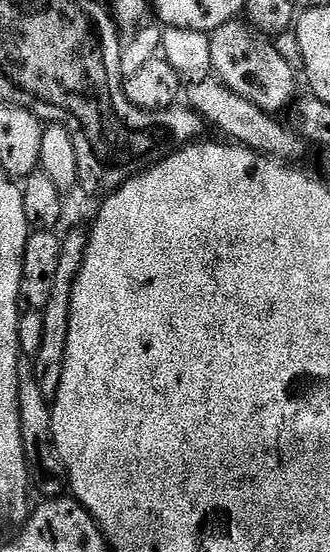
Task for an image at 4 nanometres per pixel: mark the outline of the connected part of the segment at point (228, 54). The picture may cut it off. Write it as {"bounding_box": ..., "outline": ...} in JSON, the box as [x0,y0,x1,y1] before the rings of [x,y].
{"bounding_box":[210,21,297,113],"outline":[[[232,21],[210,32],[210,37],[211,71],[229,85],[229,89],[272,113],[286,112],[292,106],[297,95],[296,68],[291,67],[281,53],[277,53],[274,42],[268,36],[255,30],[247,21]]]}

